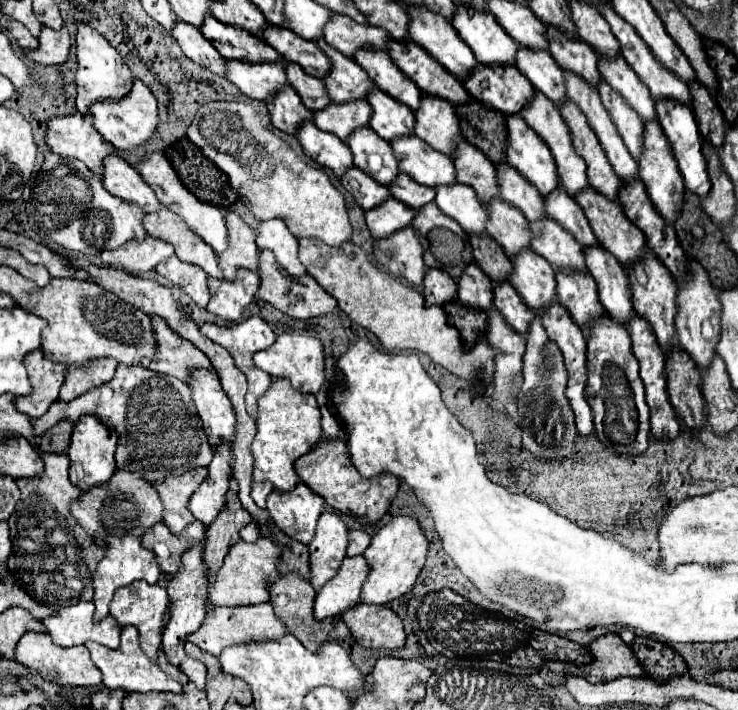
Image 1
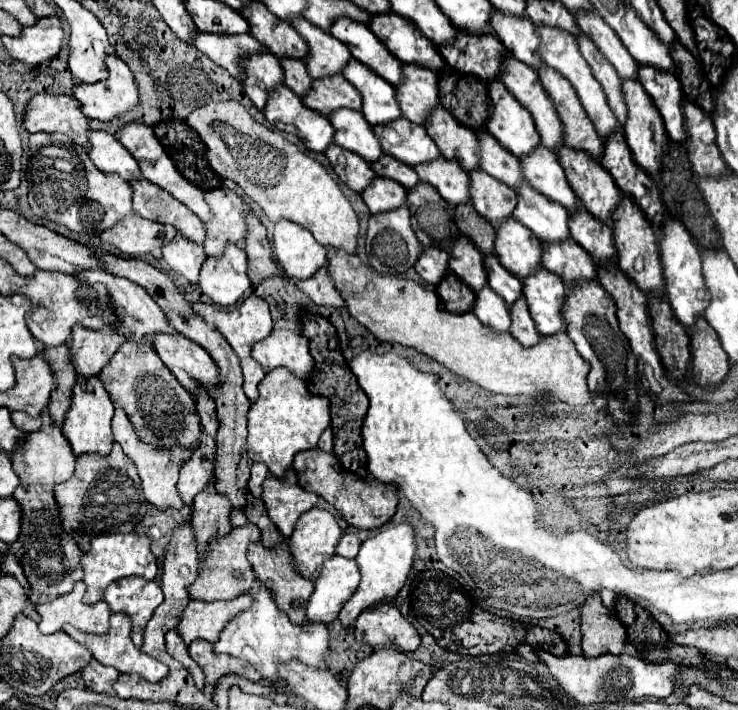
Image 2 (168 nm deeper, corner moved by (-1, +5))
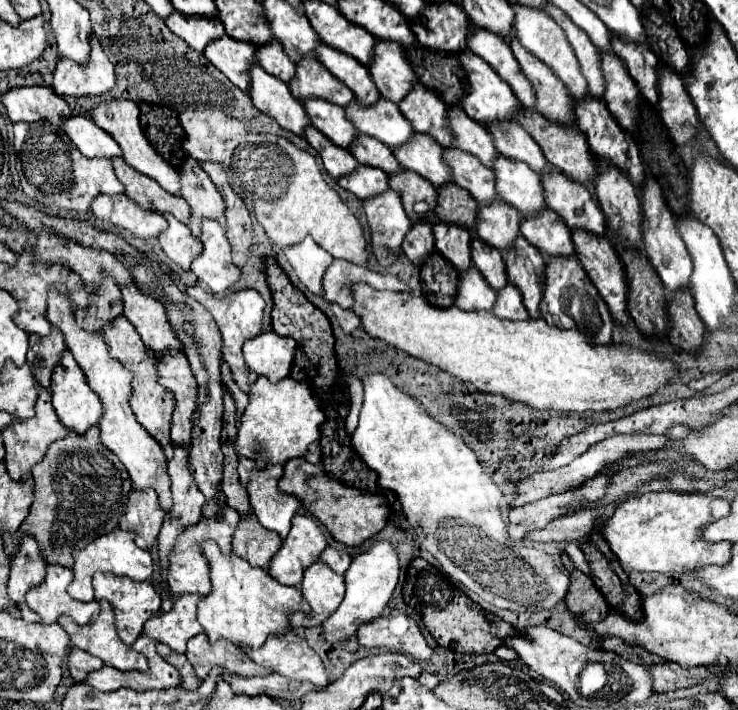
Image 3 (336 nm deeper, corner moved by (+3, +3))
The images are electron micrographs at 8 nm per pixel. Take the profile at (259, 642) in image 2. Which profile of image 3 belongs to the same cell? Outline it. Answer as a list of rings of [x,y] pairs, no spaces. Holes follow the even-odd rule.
[[[216,541],[200,545],[212,579],[212,591],[198,603],[198,623],[204,627],[210,641],[228,639],[242,645],[242,649],[258,649],[272,633],[288,633],[288,615],[292,611],[310,611],[302,591],[292,585],[282,585],[268,575],[266,569],[252,567],[246,559],[230,553],[224,555]]]

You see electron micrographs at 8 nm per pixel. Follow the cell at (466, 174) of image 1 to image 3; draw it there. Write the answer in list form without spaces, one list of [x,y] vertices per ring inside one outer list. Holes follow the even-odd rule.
[[[422,83],[414,85],[412,91],[398,103],[402,115],[412,123],[414,131],[434,137],[442,147],[452,147],[452,133],[446,125],[446,105],[438,93],[426,89]]]

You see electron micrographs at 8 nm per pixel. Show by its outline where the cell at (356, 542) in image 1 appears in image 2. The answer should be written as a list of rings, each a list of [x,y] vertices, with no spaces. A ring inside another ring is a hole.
[[[346,533],[338,547],[336,547],[336,553],[342,555],[342,557],[348,557],[348,559],[354,559],[358,555],[358,549],[360,549],[360,539],[354,535],[354,533]]]

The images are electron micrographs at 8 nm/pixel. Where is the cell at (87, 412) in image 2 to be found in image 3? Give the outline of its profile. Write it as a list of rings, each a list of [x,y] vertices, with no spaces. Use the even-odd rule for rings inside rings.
[[[68,349],[62,351],[62,357],[60,361],[56,363],[54,367],[54,373],[52,373],[52,383],[50,383],[50,389],[52,389],[52,405],[56,409],[56,415],[60,417],[60,421],[68,427],[68,429],[74,429],[78,433],[84,433],[88,427],[96,425],[100,415],[102,415],[102,405],[100,405],[100,399],[96,397],[96,393],[88,387],[88,381],[80,369],[80,365],[74,361],[72,353]]]

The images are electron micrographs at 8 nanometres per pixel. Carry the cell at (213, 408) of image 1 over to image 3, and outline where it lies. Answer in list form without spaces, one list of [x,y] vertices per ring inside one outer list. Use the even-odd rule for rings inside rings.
[[[128,285],[126,289],[122,287],[122,301],[124,301],[124,317],[130,319],[130,323],[136,327],[146,347],[154,351],[164,349],[182,351],[182,345],[172,333],[166,319],[166,309],[164,305],[160,305],[160,301],[142,293],[136,285]]]

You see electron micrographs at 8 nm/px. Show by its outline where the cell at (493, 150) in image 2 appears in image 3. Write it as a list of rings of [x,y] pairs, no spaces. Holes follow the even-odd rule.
[[[460,105],[448,107],[448,127],[454,133],[452,147],[462,149],[466,153],[476,155],[486,167],[492,167],[492,161],[496,157],[496,147],[492,145],[492,137],[488,137],[488,131],[470,119]]]

